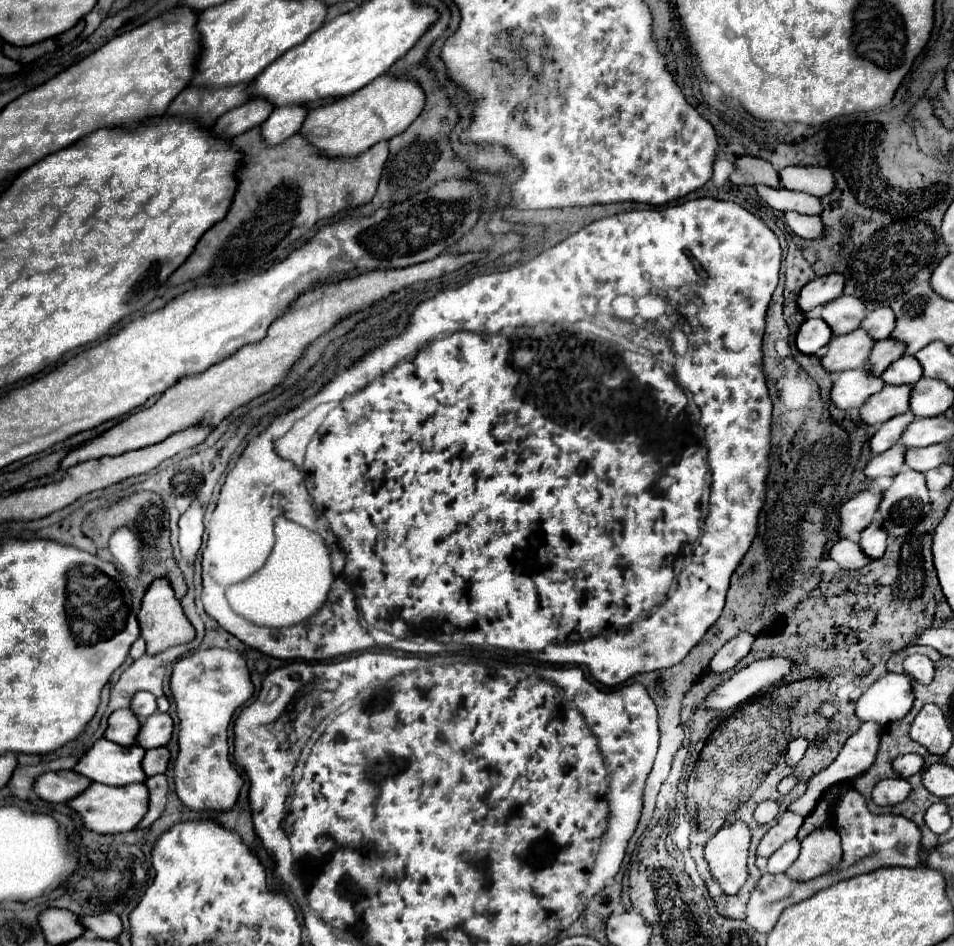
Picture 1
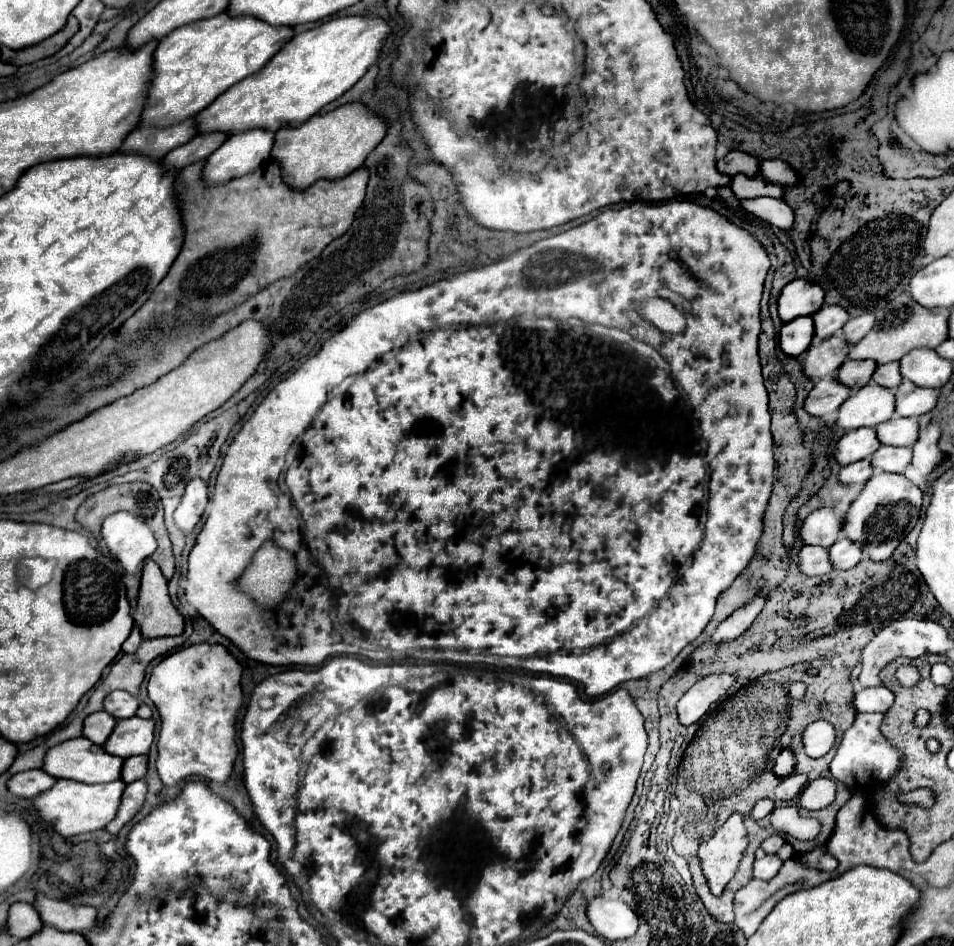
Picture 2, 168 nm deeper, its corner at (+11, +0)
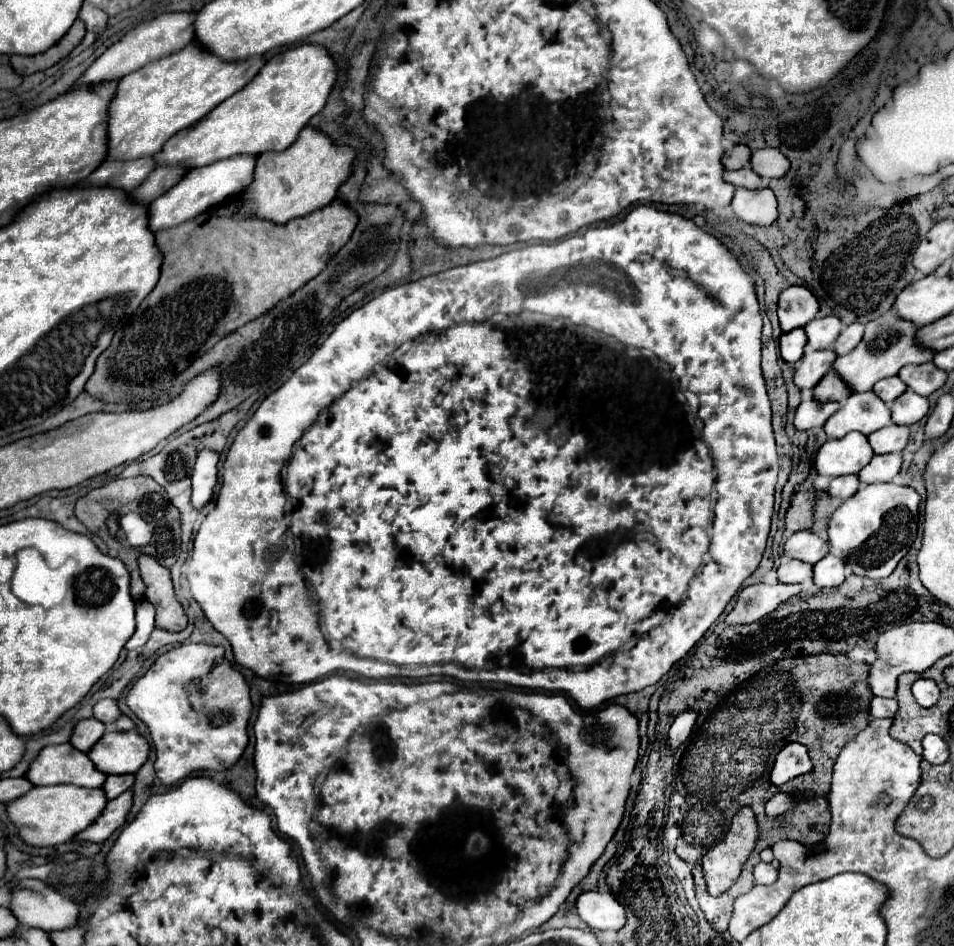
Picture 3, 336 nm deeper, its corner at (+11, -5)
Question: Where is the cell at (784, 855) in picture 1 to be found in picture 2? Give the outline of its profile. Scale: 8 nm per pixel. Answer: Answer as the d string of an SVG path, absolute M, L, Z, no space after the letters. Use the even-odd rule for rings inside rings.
M767 854L761 860L755 860L755 866L753 866L755 872L753 872L753 876L761 878L761 880L771 880L779 872L781 864L783 862L781 862L781 858L777 854Z

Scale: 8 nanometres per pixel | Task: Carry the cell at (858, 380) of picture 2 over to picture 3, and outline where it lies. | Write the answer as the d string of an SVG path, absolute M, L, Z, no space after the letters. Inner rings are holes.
M829 371L813 389L813 399L819 403L827 401L845 401L851 395L849 387L841 381L841 377L835 371Z

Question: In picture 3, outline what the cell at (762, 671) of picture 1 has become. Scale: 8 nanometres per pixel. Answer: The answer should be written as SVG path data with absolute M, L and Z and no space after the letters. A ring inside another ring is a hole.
M685 711L685 713L677 715L677 719L671 723L671 729L667 733L667 745L671 751L675 751L679 745L683 745L689 739L695 719L697 719L695 711Z

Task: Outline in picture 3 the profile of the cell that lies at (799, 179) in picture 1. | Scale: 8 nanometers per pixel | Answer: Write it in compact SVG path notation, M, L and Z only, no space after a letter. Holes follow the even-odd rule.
M765 147L765 149L753 151L753 155L751 155L751 167L763 179L783 177L789 171L789 159L779 149Z

